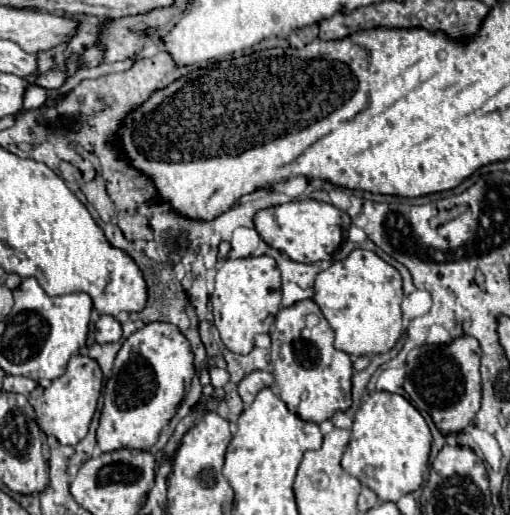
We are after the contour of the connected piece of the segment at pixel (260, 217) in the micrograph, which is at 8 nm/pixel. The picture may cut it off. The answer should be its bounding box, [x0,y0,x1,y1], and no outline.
[253,199,349,263]

